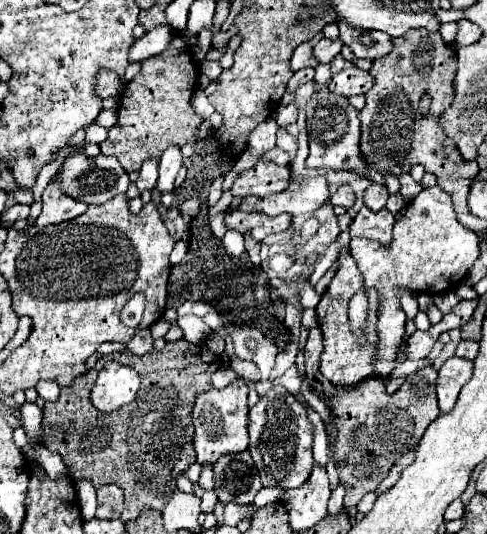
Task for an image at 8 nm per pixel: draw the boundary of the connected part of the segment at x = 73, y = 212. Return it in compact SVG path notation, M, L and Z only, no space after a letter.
M50 181L50 185L42 193L42 213L38 215L34 225L44 227L50 223L70 221L70 219L82 215L86 211L86 207L88 207L86 203L74 201L74 199L66 197L64 193L60 193L58 185L54 181Z

